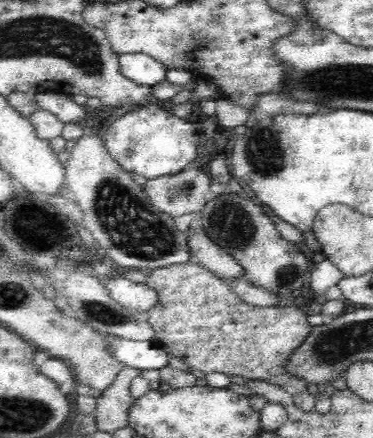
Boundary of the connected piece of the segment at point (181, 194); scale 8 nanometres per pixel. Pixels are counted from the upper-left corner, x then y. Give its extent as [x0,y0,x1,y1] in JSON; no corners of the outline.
[142,168,210,218]

